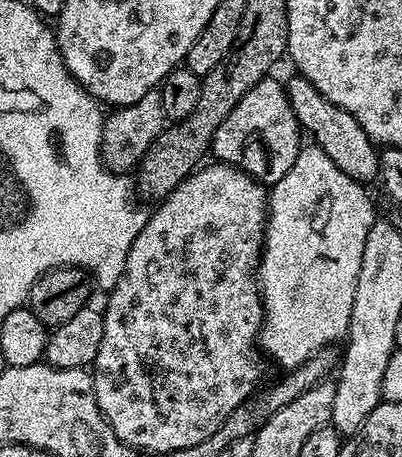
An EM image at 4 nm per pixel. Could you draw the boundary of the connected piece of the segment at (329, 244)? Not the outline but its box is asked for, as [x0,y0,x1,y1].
[258,145,374,369]

